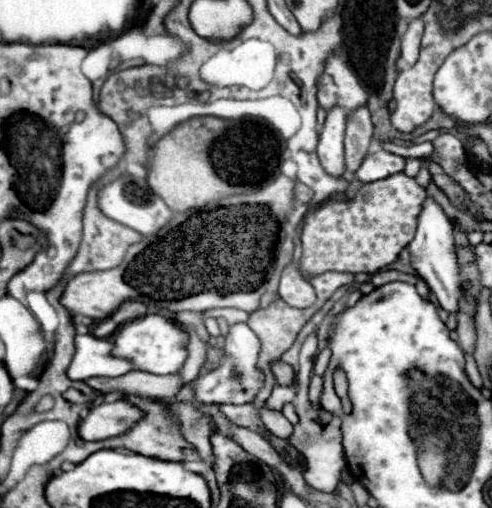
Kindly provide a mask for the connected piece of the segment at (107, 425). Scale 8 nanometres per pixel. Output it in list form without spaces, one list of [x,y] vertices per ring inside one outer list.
[[[129,401],[103,403],[99,407],[93,407],[91,413],[81,419],[79,435],[85,441],[103,441],[117,437],[131,429],[143,415],[145,411],[131,405]]]

